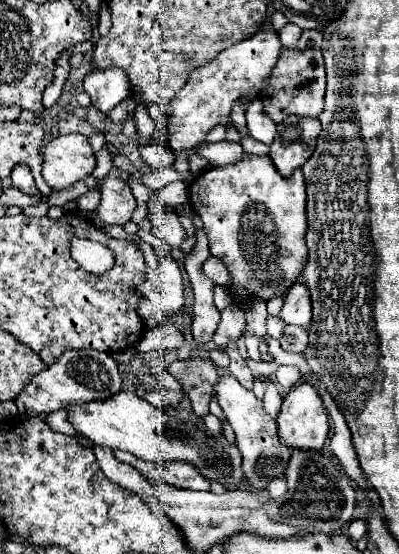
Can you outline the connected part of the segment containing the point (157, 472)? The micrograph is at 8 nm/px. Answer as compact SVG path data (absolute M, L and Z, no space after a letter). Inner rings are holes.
M114 449L114 457L136 467L144 477L154 483L166 483L180 489L196 489L196 491L210 491L210 483L206 477L200 477L200 469L196 465L188 465L186 461L170 461L170 463L154 463L154 461L140 461L132 457L132 453L124 453Z

